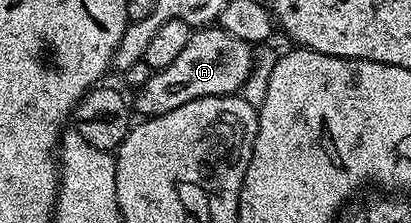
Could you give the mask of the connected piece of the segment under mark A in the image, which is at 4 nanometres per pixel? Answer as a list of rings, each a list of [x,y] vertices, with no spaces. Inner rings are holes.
[[[199,27],[194,30],[181,55],[169,63],[169,67],[150,74],[151,78],[144,83],[133,97],[136,110],[143,112],[144,118],[165,115],[185,103],[198,97],[229,97],[242,90],[245,79],[249,79],[255,68],[257,57],[252,46],[241,39],[233,39],[229,31],[218,27]]]

